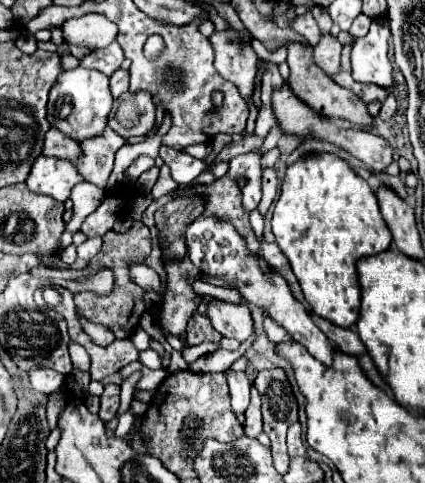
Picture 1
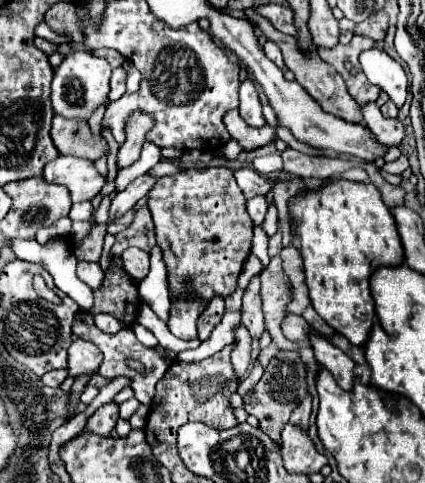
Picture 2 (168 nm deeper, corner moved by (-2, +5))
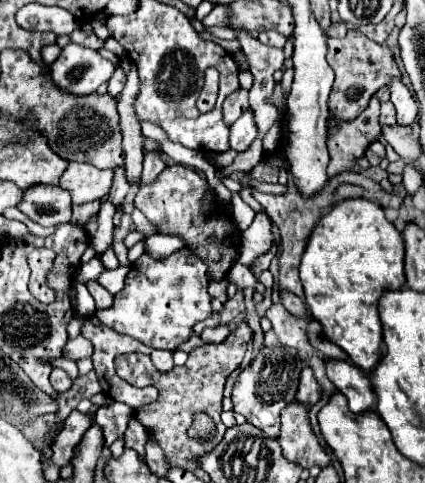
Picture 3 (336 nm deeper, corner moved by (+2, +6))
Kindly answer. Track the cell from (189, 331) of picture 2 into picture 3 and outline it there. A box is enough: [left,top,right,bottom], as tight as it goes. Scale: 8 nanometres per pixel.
[96,249,212,349]

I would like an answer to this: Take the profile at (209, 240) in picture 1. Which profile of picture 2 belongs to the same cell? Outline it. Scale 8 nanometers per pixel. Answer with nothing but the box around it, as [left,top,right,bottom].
[308,332,354,390]

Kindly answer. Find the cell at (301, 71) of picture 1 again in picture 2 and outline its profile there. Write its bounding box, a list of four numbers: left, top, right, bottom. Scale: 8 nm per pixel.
[358,102,404,146]

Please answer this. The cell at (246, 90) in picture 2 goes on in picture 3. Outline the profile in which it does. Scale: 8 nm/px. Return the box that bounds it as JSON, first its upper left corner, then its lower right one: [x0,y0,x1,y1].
[230,109,258,153]

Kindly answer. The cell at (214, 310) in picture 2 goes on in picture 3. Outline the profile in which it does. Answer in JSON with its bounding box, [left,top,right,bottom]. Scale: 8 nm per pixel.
[208,277,228,311]

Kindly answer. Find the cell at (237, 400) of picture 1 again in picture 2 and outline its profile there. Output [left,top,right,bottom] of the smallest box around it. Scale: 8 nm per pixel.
[232,324,252,380]

